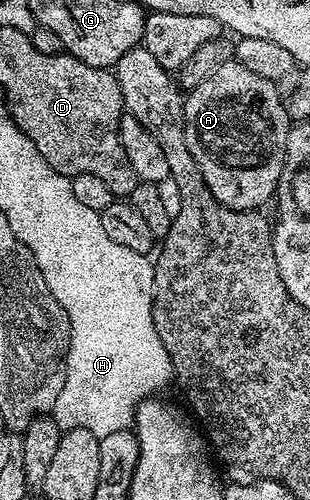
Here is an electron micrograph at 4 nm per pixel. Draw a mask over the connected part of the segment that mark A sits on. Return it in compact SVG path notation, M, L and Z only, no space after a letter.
M234 60L225 63L210 79L193 87L183 103L183 138L193 155L193 163L201 171L201 179L209 187L213 199L230 209L262 210L263 204L276 196L275 188L287 165L287 131L289 118L276 82L253 75Z

